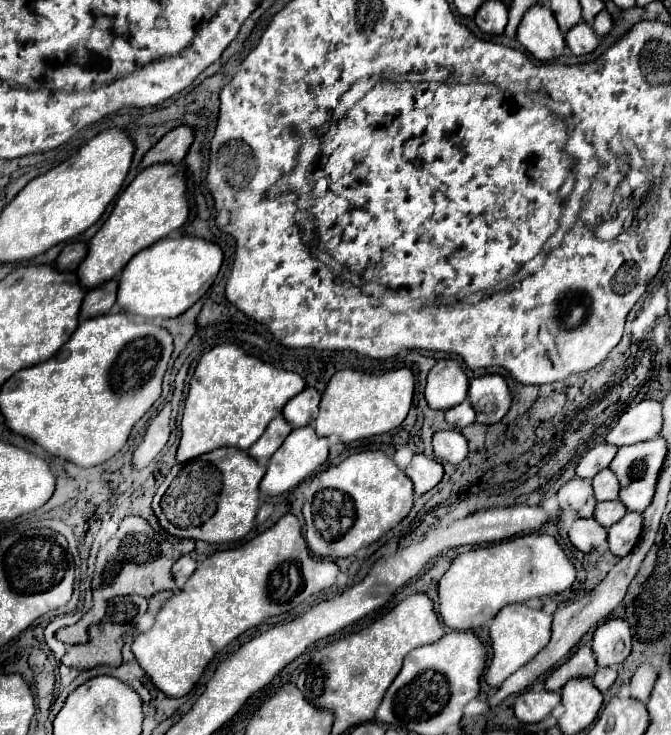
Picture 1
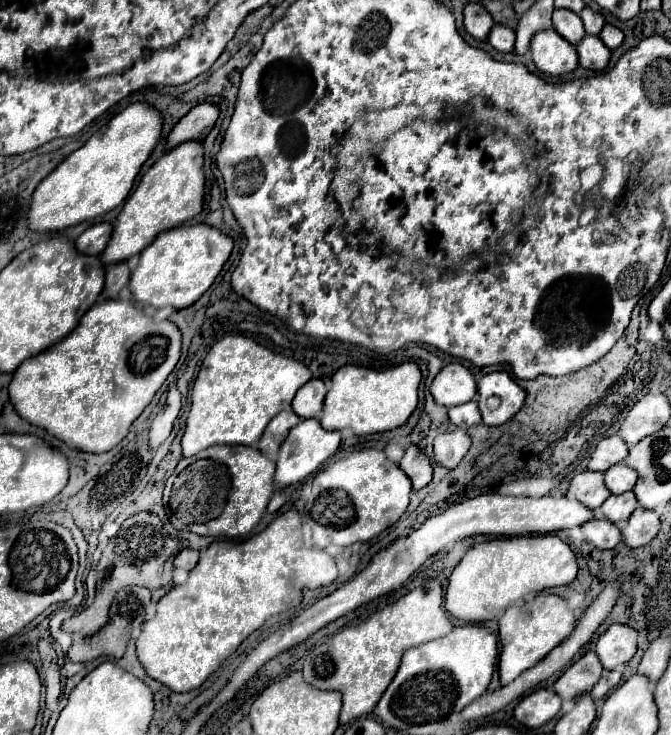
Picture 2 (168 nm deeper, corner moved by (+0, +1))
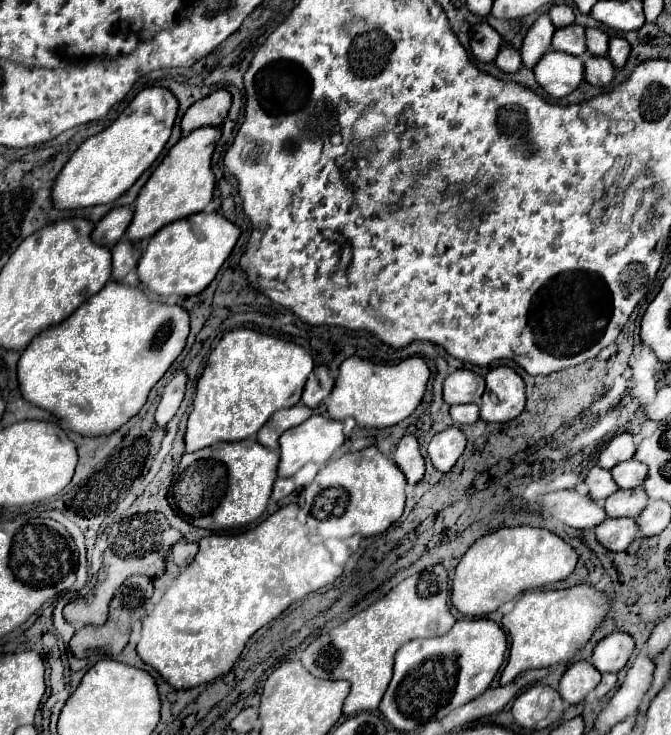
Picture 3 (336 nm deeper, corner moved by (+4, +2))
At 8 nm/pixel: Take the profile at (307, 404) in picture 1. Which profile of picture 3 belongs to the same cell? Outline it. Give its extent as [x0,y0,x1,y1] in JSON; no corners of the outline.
[302,366,334,408]

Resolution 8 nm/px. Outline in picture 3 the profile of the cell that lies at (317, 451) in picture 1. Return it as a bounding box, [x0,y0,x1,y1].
[278,414,344,478]

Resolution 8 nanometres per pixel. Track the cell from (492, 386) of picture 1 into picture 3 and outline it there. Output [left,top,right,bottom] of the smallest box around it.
[480,366,524,422]

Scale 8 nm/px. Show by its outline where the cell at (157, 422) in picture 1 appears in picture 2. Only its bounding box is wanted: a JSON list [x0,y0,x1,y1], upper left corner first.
[150,387,182,449]

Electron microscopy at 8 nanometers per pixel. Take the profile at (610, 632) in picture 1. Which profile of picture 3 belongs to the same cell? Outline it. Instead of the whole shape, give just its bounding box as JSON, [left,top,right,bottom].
[592,632,634,672]

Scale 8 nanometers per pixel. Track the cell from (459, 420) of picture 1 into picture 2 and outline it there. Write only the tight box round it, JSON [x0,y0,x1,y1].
[448,401,482,429]

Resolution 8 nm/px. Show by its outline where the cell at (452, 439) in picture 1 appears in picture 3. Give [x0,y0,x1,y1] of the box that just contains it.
[428,426,466,472]

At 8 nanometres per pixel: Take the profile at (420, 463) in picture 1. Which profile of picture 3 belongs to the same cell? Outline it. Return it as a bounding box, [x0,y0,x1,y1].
[394,434,424,484]

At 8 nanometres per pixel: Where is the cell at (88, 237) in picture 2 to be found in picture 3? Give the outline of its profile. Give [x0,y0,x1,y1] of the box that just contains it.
[92,206,132,248]

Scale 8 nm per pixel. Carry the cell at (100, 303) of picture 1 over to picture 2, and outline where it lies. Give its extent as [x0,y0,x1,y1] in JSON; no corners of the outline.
[102,261,130,297]

